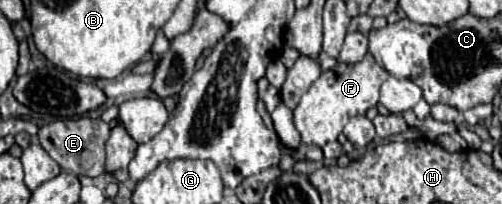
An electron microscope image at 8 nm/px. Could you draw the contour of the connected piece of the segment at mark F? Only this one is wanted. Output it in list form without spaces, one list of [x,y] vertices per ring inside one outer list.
[[[367,53],[355,65],[337,65],[335,69],[323,71],[321,77],[309,87],[295,107],[295,127],[301,133],[305,145],[323,147],[329,141],[337,141],[337,135],[343,131],[345,123],[353,115],[365,115],[367,109],[379,103],[379,87],[389,77],[389,73],[377,65],[377,61]]]

